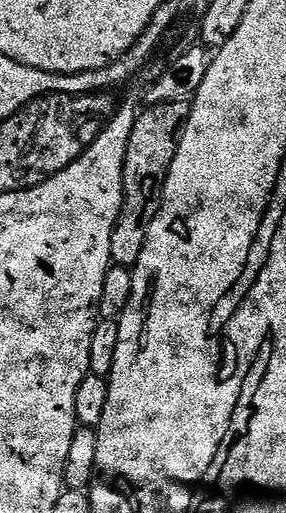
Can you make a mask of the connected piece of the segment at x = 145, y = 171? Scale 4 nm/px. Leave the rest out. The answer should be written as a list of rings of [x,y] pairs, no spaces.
[[[188,101],[165,102],[144,107],[135,117],[123,163],[123,205],[113,230],[111,258],[116,265],[134,266],[147,241],[147,228],[163,200],[163,183],[179,149],[179,134],[186,124],[191,105]]]

